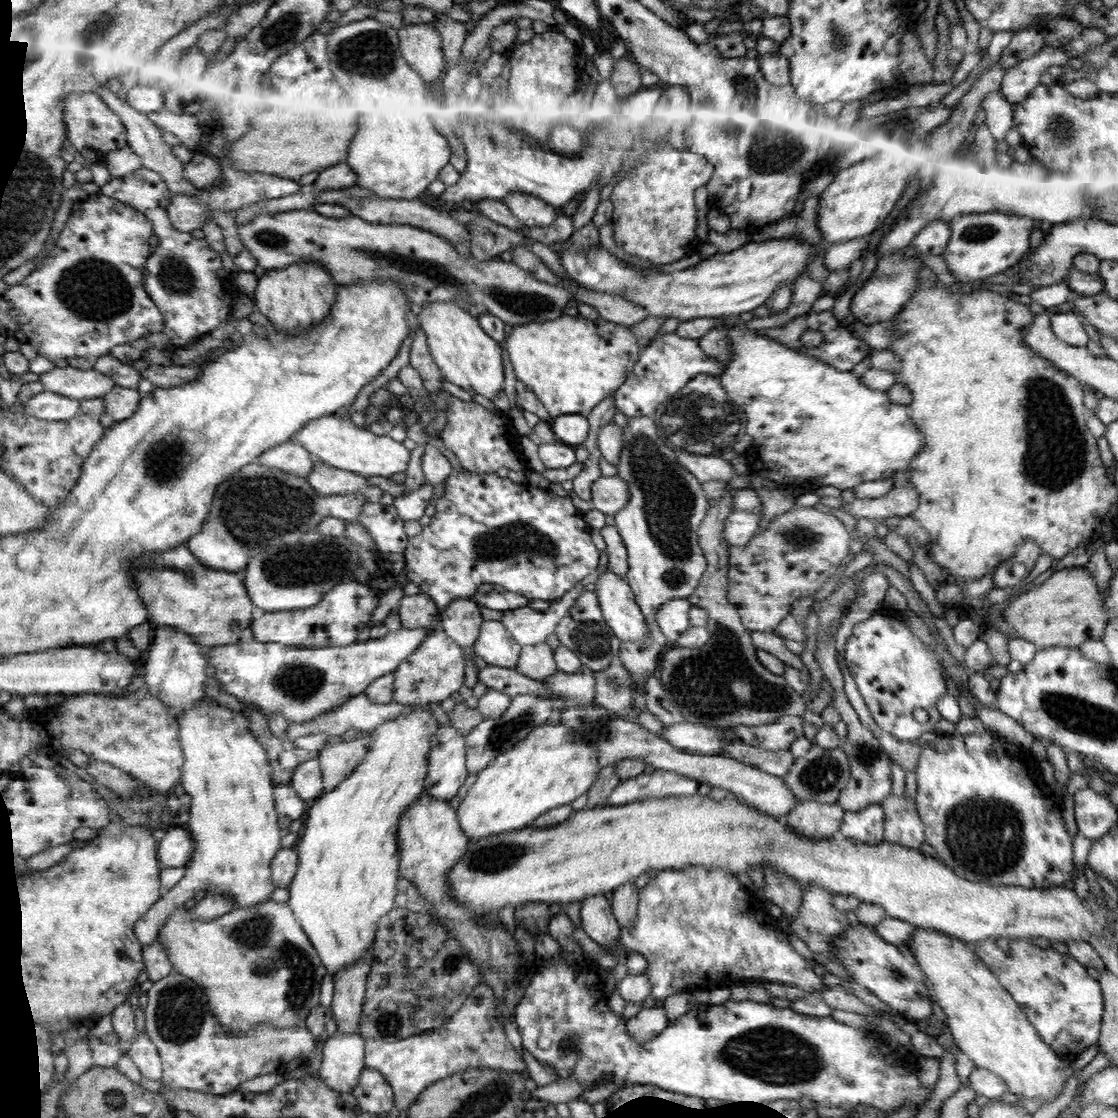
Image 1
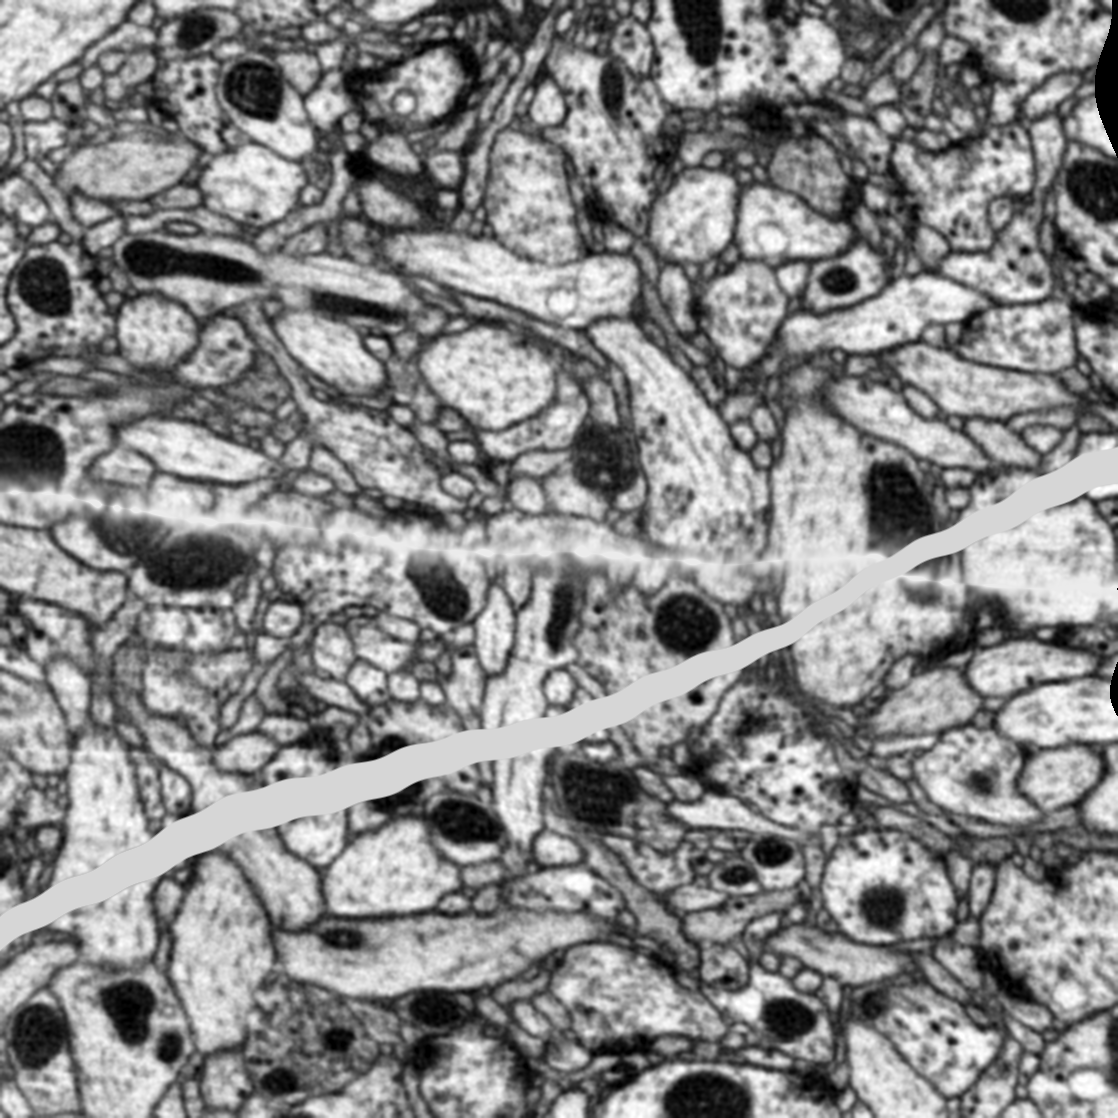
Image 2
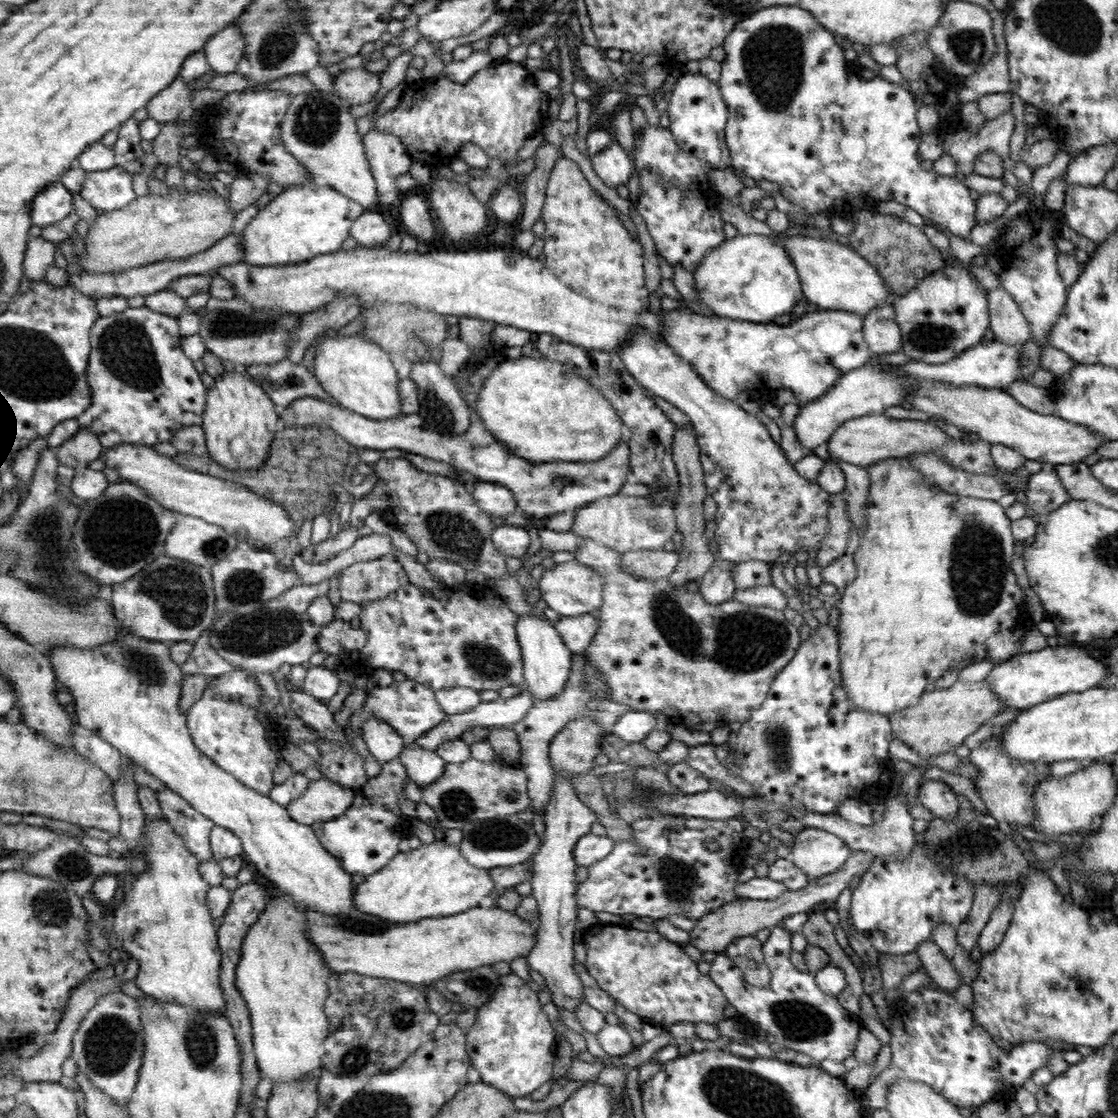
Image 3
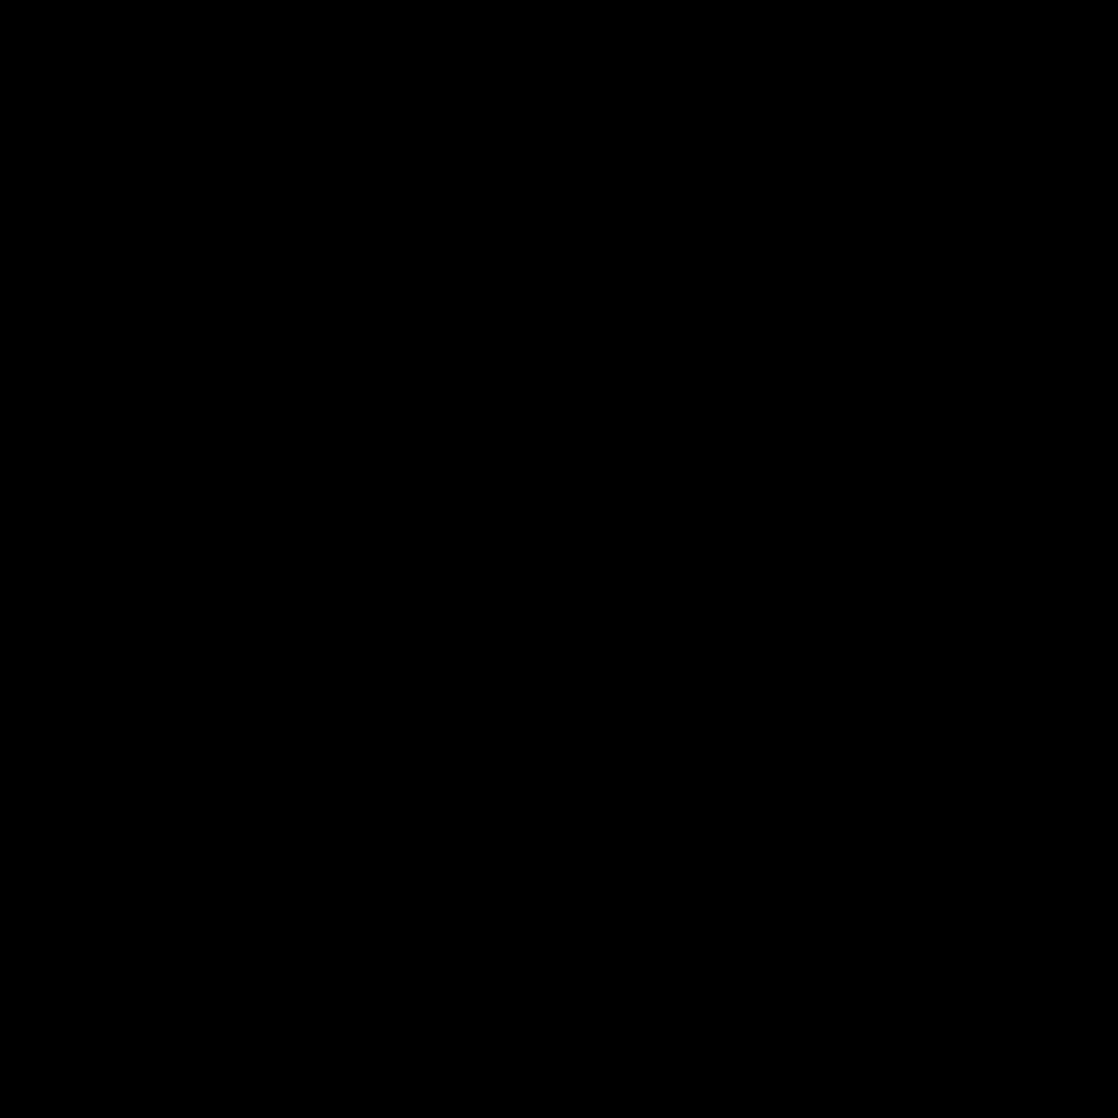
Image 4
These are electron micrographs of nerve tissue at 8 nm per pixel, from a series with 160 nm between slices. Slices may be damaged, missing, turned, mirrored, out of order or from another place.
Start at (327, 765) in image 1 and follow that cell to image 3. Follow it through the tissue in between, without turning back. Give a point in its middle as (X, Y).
(325, 801)

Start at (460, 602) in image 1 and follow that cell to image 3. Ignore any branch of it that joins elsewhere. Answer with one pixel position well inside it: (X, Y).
(384, 742)

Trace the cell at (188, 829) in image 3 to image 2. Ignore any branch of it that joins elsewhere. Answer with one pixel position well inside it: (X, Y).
(149, 776)

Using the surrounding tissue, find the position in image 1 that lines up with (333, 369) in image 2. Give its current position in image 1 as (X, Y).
(447, 348)

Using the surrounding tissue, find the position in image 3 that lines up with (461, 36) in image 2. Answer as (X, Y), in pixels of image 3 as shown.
(526, 62)

